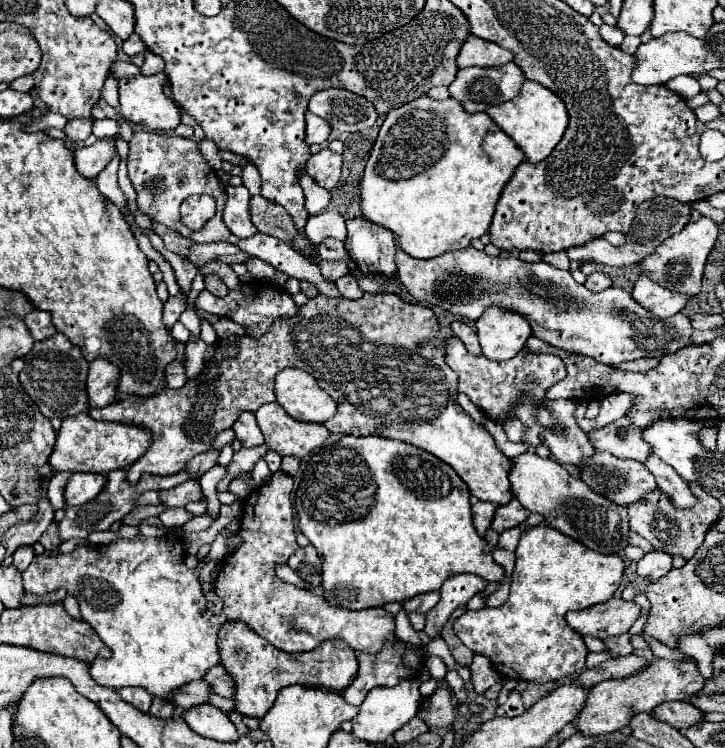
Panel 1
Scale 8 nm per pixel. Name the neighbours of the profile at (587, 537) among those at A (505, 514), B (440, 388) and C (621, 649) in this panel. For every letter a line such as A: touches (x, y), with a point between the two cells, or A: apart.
A: touches (522, 504)
B: touches (509, 479)
C: apart

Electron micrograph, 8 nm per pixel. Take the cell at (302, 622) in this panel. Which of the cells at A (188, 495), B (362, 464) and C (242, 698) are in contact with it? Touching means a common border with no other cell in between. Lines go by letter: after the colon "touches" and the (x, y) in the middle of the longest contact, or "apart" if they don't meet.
A: apart
B: touches (346, 608)
C: touches (285, 650)

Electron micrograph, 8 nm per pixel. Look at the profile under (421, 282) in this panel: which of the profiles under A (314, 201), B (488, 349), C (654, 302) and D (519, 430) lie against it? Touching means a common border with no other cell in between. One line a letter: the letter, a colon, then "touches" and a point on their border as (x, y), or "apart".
A: apart
B: touches (512, 311)
C: touches (650, 310)
D: apart

